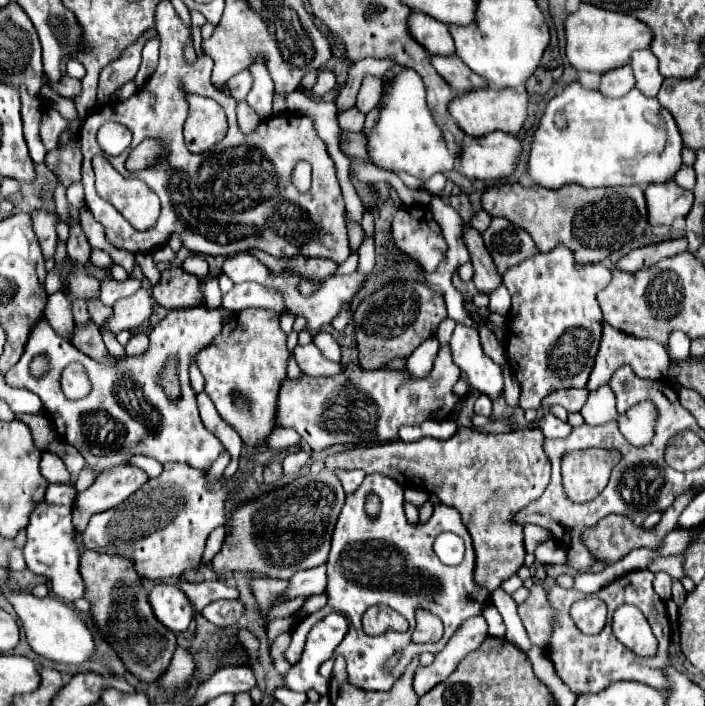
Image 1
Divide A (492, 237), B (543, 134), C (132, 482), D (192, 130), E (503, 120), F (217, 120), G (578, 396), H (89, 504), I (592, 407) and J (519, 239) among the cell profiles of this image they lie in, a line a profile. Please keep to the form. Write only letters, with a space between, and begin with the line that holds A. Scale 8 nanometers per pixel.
A J
B
C H
D F
E
G
I

